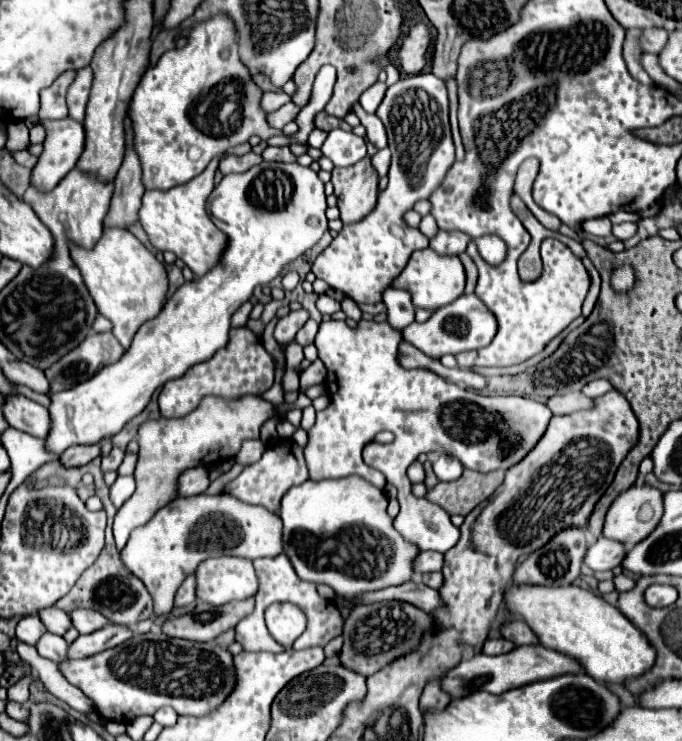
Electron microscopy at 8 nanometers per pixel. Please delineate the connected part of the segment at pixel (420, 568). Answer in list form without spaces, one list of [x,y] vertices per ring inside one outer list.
[[[420,552],[418,558],[414,560],[414,572],[424,574],[424,572],[436,572],[442,570],[444,564],[444,556],[440,552]]]

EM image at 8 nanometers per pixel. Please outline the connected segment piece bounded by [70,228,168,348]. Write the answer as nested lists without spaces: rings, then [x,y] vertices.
[[[106,230],[92,250],[70,246],[72,260],[82,272],[82,278],[98,306],[98,312],[112,322],[112,334],[124,348],[130,348],[136,330],[152,320],[166,302],[168,274],[162,262],[144,248],[128,230]]]

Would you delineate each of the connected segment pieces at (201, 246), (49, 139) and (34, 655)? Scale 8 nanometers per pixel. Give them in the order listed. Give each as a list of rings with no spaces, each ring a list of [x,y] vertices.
[[[214,160],[200,176],[196,176],[188,184],[176,186],[168,192],[148,190],[142,198],[142,208],[140,208],[140,224],[150,236],[150,242],[162,252],[164,250],[174,252],[180,260],[186,262],[186,266],[194,272],[194,276],[204,276],[208,274],[208,270],[220,264],[222,252],[226,250],[224,246],[228,244],[226,234],[218,230],[206,214],[206,200],[214,190],[216,164],[218,160]]]
[[[40,120],[46,130],[44,150],[32,170],[30,184],[40,192],[52,190],[80,158],[84,150],[84,126],[76,120]]]
[[[18,642],[18,656],[28,662],[40,676],[42,684],[48,688],[48,692],[52,692],[58,700],[66,702],[70,708],[74,710],[82,710],[82,712],[92,712],[94,706],[92,702],[82,694],[82,690],[78,690],[76,686],[72,686],[56,668],[56,664],[52,660],[44,660],[40,658],[40,654],[36,652],[34,646],[22,644]]]

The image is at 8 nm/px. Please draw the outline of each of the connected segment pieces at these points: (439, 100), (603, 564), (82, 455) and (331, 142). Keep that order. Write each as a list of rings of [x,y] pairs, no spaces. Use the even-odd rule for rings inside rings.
[[[420,72],[398,80],[386,90],[382,104],[376,110],[388,132],[392,150],[390,182],[378,196],[376,208],[360,222],[348,224],[332,240],[332,244],[316,258],[312,272],[328,286],[342,290],[354,302],[376,304],[382,292],[404,270],[414,250],[428,248],[428,238],[404,222],[404,214],[422,198],[440,186],[454,164],[454,142],[448,122],[448,94],[444,80],[432,72]]]
[[[600,536],[592,546],[588,546],[584,564],[590,566],[592,570],[612,570],[622,564],[624,556],[626,556],[624,544]]]
[[[72,446],[66,452],[62,452],[60,456],[60,464],[64,468],[78,468],[88,464],[90,460],[94,460],[96,456],[100,456],[100,446]]]
[[[332,130],[320,150],[334,162],[334,166],[352,166],[366,156],[366,140],[354,132]]]

